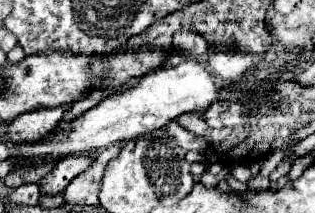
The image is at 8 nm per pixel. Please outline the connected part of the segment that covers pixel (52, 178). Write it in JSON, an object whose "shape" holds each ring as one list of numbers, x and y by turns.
{"shape":[[71,155,61,159,53,171,41,179,41,191,43,195,55,195,61,193,71,179,75,179,79,173,85,173,85,169,89,169,89,165,93,165,93,157,91,155]]}

